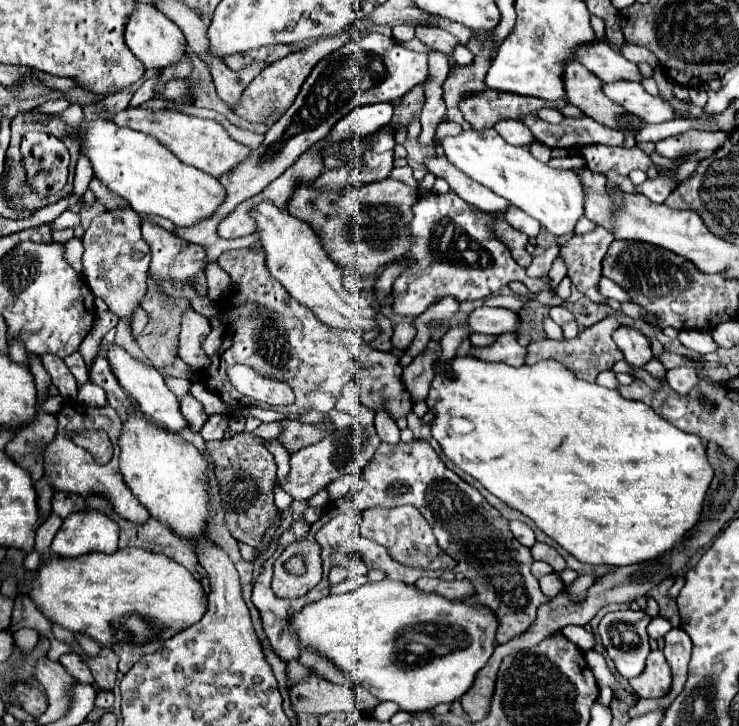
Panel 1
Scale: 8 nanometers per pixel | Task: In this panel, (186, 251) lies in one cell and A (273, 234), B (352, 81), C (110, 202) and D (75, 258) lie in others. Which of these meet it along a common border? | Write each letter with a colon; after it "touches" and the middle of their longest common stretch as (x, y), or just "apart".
A: apart
B: touches (194, 243)
C: apart
D: apart

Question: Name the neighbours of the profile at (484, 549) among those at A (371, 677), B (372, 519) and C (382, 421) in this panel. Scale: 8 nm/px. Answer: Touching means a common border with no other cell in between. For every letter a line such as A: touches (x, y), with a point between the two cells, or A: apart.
A: touches (490, 611)
B: touches (425, 520)
C: touches (390, 444)

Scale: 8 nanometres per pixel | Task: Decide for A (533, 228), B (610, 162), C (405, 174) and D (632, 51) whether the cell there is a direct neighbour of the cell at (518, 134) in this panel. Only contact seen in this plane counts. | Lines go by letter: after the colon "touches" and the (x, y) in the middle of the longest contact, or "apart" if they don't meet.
A: apart
B: apart
C: apart
D: apart

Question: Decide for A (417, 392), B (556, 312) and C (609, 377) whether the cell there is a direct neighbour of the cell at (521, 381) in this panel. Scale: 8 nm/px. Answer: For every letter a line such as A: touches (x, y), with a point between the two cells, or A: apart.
A: touches (430, 385)
B: apart
C: touches (605, 386)

